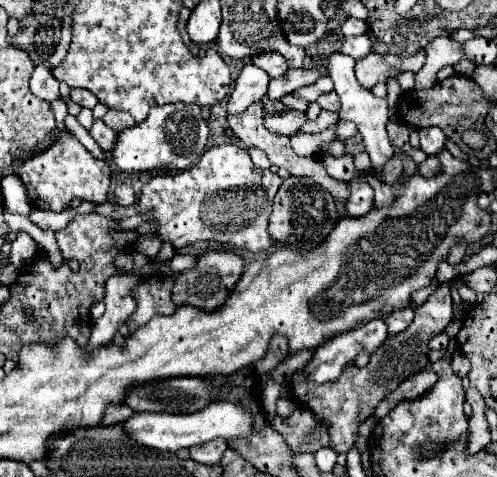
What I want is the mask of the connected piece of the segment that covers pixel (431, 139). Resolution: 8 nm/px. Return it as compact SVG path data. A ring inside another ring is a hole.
M428 126L428 128L420 128L420 148L428 154L434 156L444 148L446 136L440 128L436 126Z

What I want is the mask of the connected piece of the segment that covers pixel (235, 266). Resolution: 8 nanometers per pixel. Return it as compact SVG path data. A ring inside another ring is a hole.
M206 250L198 256L196 264L190 270L184 270L174 278L172 302L176 306L192 304L200 310L216 310L218 306L224 304L224 300L232 292L234 284L240 280L242 270L244 270L242 256L238 256L234 252L226 252L226 250Z

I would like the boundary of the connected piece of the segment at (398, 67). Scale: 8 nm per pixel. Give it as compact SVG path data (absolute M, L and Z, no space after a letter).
M370 52L366 58L360 58L356 62L356 78L364 88L372 88L378 82L384 82L386 78L400 74L400 72L411 71L418 72L426 62L426 54L418 52L414 56L408 58L398 58L394 54L386 54L386 56L378 56L374 52Z

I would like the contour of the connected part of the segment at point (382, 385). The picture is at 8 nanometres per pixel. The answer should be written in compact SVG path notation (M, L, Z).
M448 284L438 286L438 290L434 290L434 294L422 306L418 306L414 310L414 314L416 316L414 316L412 324L404 332L390 336L388 342L384 342L384 346L380 346L380 350L370 356L368 366L364 366L364 368L356 368L354 364L346 366L344 374L338 380L326 382L326 384L306 382L306 388L304 388L304 376L300 370L292 376L296 400L300 404L306 404L316 414L316 418L326 420L330 424L330 436L332 436L332 450L334 452L338 452L338 454L348 452L356 440L358 426L370 414L374 414L378 402L388 392L392 392L404 378L426 368L428 352L430 352L428 340L432 336L444 332L444 328L452 320L452 298L450 298Z

